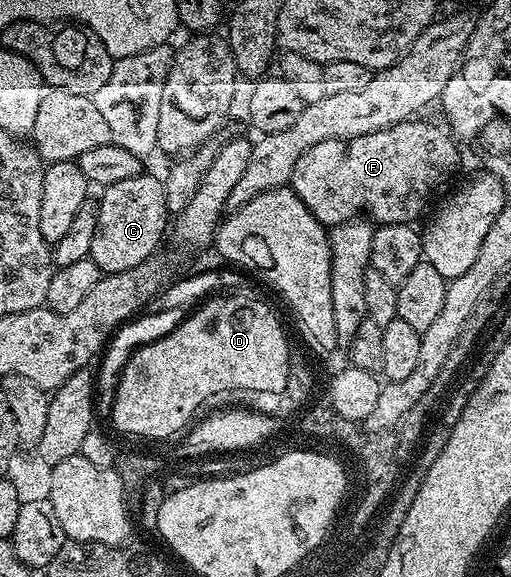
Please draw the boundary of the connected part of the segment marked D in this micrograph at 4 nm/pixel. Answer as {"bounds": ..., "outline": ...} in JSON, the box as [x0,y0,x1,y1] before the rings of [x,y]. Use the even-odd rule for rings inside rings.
{"bounds":[109,293,291,436],"outline":[[[219,293],[200,302],[171,333],[133,352],[120,375],[109,416],[110,422],[115,422],[117,432],[124,436],[128,431],[165,435],[175,431],[175,428],[187,427],[196,418],[194,410],[200,400],[220,388],[252,387],[275,391],[276,388],[284,387],[286,364],[291,360],[287,351],[289,335],[283,332],[283,327],[269,304],[239,294],[241,293]]]}

